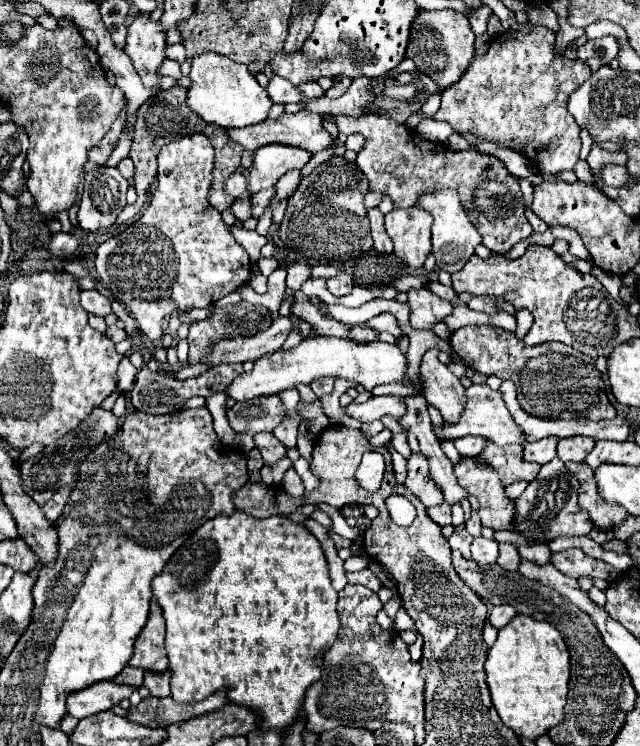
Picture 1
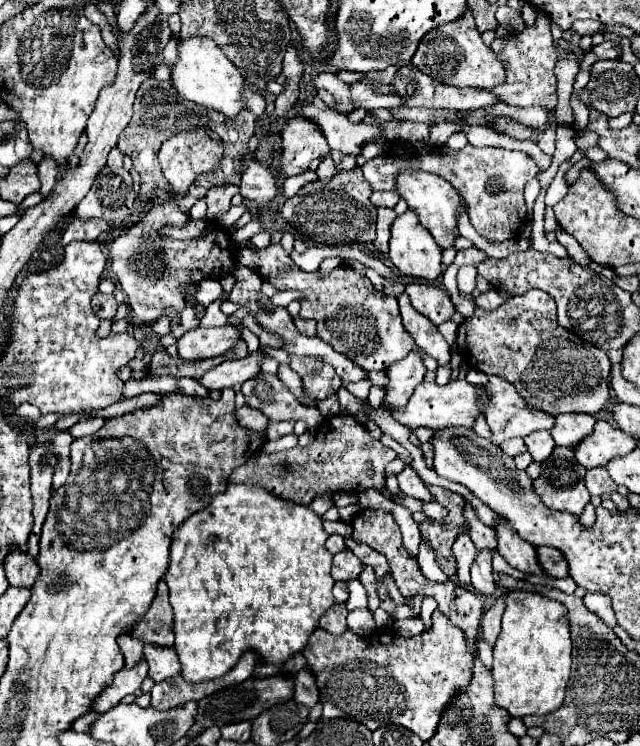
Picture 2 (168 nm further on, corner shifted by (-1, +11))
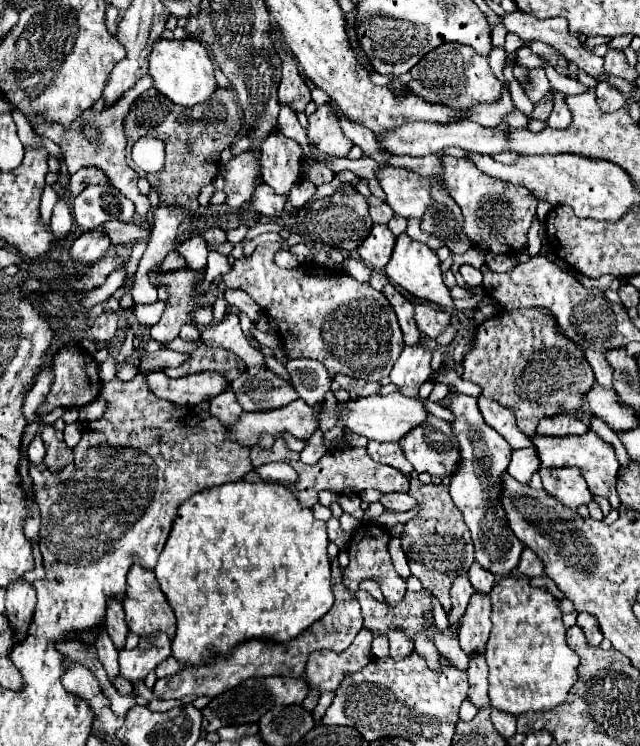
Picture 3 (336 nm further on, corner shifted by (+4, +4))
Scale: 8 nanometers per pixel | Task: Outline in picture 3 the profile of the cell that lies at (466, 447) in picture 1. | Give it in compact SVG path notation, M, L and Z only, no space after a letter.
M479 396L477 404L479 404L479 410L481 410L485 424L489 424L493 430L497 430L511 444L511 448L533 446L533 440L529 440L529 436L525 436L517 428L513 412L509 412L505 406L501 406L501 404L485 398L485 396Z

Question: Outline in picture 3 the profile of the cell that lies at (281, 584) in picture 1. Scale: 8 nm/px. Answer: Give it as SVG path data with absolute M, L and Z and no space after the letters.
M227 482L223 486L213 486L209 490L201 490L197 494L193 494L187 502L183 502L179 506L177 512L177 520L173 522L171 534L167 538L167 544L159 556L159 562L155 566L155 576L159 580L159 586L163 590L163 594L167 596L169 606L173 608L175 616L177 616L177 634L173 638L173 646L171 646L171 656L177 658L177 662L181 662L185 668L199 668L203 664L207 664L207 654L211 654L211 650L215 654L227 654L233 648L237 648L239 644L251 640L251 638L259 638L271 644L285 644L293 638L297 638L301 632L305 632L313 622L317 622L319 618L323 618L331 606L333 606L333 592L331 592L331 568L329 568L329 558L327 558L327 530L325 530L325 522L317 520L313 516L313 512L309 508L303 508L297 498L293 498L293 494L277 482Z

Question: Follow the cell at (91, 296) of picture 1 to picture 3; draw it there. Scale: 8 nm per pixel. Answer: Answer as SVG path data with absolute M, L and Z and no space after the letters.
M105 310L103 314L99 314L91 326L91 336L95 342L103 344L103 342L109 342L115 338L117 334L117 314L111 312L111 310Z

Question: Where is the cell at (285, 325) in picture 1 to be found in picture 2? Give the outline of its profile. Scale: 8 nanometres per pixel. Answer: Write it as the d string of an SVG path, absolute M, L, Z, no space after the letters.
M196 327L178 339L178 355L182 359L208 359L226 353L238 341L236 327Z

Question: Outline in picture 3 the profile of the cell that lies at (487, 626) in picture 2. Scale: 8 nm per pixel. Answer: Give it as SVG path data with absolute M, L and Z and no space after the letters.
M473 652L473 656L469 658L469 668L467 668L467 674L469 674L469 700L477 706L477 708L483 708L489 704L489 696L487 696L487 674L489 674L489 668L487 668L487 658L485 658L485 652Z

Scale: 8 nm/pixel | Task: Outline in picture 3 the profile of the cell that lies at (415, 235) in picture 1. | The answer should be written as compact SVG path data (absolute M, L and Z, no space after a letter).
M403 232L403 234L397 236L397 244L393 248L393 256L391 256L389 264L385 266L385 274L387 274L387 278L393 284L405 288L409 294L413 294L417 298L431 300L431 302L435 302L439 306L453 306L449 288L443 284L443 278L441 278L439 258L437 258L435 250L431 250L427 244L423 244L419 240L409 238L407 232Z

